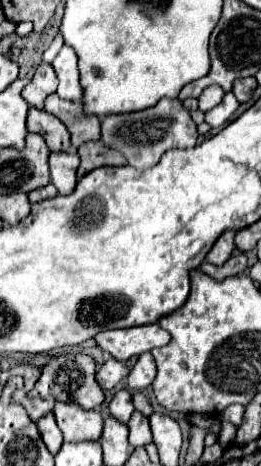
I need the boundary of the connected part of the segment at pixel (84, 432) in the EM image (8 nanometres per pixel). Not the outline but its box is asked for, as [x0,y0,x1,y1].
[55,403,103,441]

